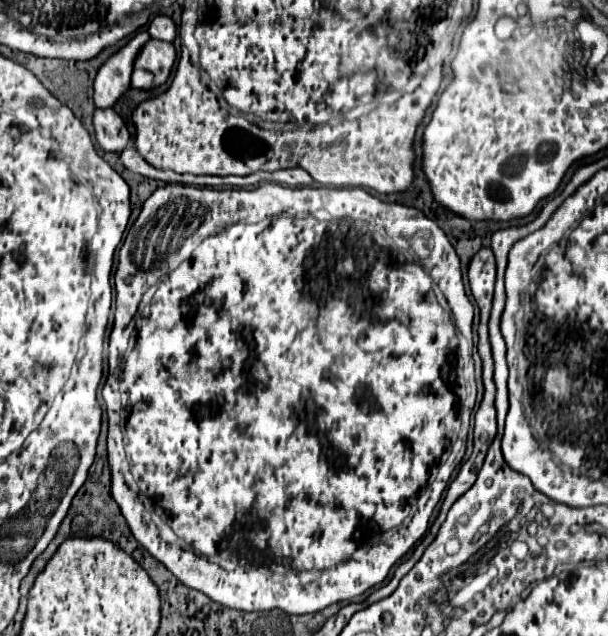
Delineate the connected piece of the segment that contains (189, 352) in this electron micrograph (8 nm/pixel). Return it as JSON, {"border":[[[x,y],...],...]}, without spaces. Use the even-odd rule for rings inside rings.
{"border":[[[265,183],[265,185],[259,185],[259,187],[255,187],[255,189],[252,189],[252,191],[250,191],[250,190],[248,190],[248,189],[245,189],[245,188],[224,188],[224,190],[221,190],[221,189],[216,189],[216,188],[212,188],[212,187],[209,187],[209,188],[208,188],[208,187],[205,187],[205,188],[201,188],[201,187],[194,187],[194,186],[189,186],[189,185],[163,185],[163,187],[159,187],[159,189],[157,189],[157,191],[153,191],[153,195],[151,195],[151,197],[149,197],[149,199],[147,199],[147,201],[145,201],[145,203],[143,203],[143,209],[141,209],[141,213],[139,213],[139,217],[137,217],[137,221],[135,221],[135,223],[133,223],[133,225],[131,225],[131,229],[129,229],[129,233],[127,233],[127,237],[125,237],[125,241],[123,241],[123,245],[121,245],[121,249],[119,249],[119,265],[117,265],[117,271],[115,271],[115,291],[116,291],[116,296],[115,296],[115,313],[114,313],[114,323],[113,323],[113,331],[111,331],[111,335],[109,335],[109,346],[108,346],[108,367],[109,367],[109,374],[108,374],[108,377],[107,377],[107,381],[106,381],[106,383],[105,383],[105,385],[104,385],[104,387],[103,387],[103,390],[102,390],[102,396],[103,396],[103,398],[104,398],[104,400],[105,400],[105,401],[106,401],[106,410],[107,410],[107,415],[108,415],[108,431],[107,431],[107,455],[108,455],[108,461],[109,461],[109,467],[111,467],[111,497],[113,497],[113,499],[115,499],[115,503],[117,503],[117,505],[119,505],[119,509],[121,509],[121,513],[123,513],[123,517],[125,517],[125,521],[127,521],[127,525],[129,525],[129,529],[131,529],[131,533],[133,533],[133,537],[135,537],[135,539],[137,539],[137,541],[139,541],[139,543],[141,543],[141,545],[143,545],[143,547],[145,547],[145,549],[147,549],[147,551],[149,551],[149,553],[151,553],[151,555],[153,555],[153,557],[155,557],[155,559],[157,559],[157,561],[159,561],[159,563],[163,563],[163,565],[165,565],[165,567],[167,567],[167,569],[169,569],[169,571],[171,571],[171,573],[173,573],[173,575],[175,575],[175,577],[177,577],[177,579],[179,579],[179,581],[181,581],[181,583],[183,583],[183,585],[187,585],[187,587],[191,587],[191,589],[197,589],[197,591],[201,591],[201,593],[205,593],[205,595],[207,595],[207,597],[209,597],[209,599],[213,599],[213,601],[215,601],[215,603],[219,603],[219,605],[225,605],[225,607],[229,607],[229,609],[239,609],[239,611],[271,611],[271,609],[281,609],[281,611],[285,611],[285,613],[291,613],[291,615],[305,615],[305,613],[315,613],[315,611],[323,611],[323,609],[325,609],[325,607],[329,607],[329,605],[333,605],[333,603],[339,603],[339,601],[349,601],[349,599],[355,599],[355,597],[359,597],[359,595],[363,595],[363,593],[365,593],[365,591],[367,591],[367,589],[371,589],[371,587],[375,587],[375,585],[379,585],[379,583],[383,583],[383,581],[385,581],[385,577],[387,577],[387,575],[389,575],[389,571],[391,571],[391,567],[393,567],[393,565],[395,565],[395,563],[397,563],[397,561],[401,561],[401,557],[403,557],[403,555],[405,555],[405,553],[407,553],[407,551],[409,551],[409,549],[411,549],[411,547],[413,547],[413,545],[415,545],[415,543],[417,543],[417,541],[419,541],[419,539],[421,539],[421,537],[423,537],[423,535],[425,535],[425,531],[427,531],[427,527],[429,527],[429,519],[431,519],[431,513],[433,513],[433,509],[435,509],[435,505],[437,505],[437,503],[439,503],[439,501],[440,501],[440,499],[441,499],[441,496],[442,496],[442,494],[443,494],[443,492],[444,492],[444,491],[445,491],[445,489],[446,489],[446,488],[447,488],[447,486],[448,486],[448,482],[449,482],[449,477],[451,477],[451,473],[453,473],[453,471],[455,471],[455,467],[457,467],[457,465],[459,465],[459,463],[461,463],[461,459],[463,459],[463,453],[465,453],[465,452],[466,452],[466,442],[467,442],[467,436],[468,436],[468,432],[469,432],[469,428],[470,428],[470,422],[469,422],[469,425],[466,425],[466,424],[467,424],[467,423],[465,423],[465,422],[464,422],[464,420],[465,420],[465,416],[466,416],[466,417],[467,417],[467,414],[466,414],[466,413],[467,413],[467,412],[464,412],[464,410],[465,410],[465,407],[471,407],[471,403],[473,403],[473,409],[474,409],[474,406],[475,406],[475,401],[476,401],[476,395],[477,395],[477,389],[476,389],[476,380],[475,380],[475,385],[471,385],[471,389],[469,389],[469,391],[467,391],[467,389],[463,389],[463,387],[461,387],[461,385],[459,385],[459,383],[457,383],[457,377],[455,377],[455,367],[453,367],[453,361],[451,361],[451,359],[453,359],[453,357],[455,357],[455,355],[453,355],[453,353],[455,353],[455,351],[457,351],[457,347],[459,347],[459,339],[457,339],[457,331],[459,331],[459,335],[471,335],[471,341],[473,341],[473,335],[472,335],[472,332],[471,332],[471,321],[473,321],[473,305],[471,305],[471,303],[469,303],[469,298],[468,298],[468,297],[467,297],[467,295],[466,295],[466,293],[465,293],[465,289],[464,289],[464,285],[463,285],[463,281],[462,281],[462,272],[461,272],[461,271],[459,271],[459,257],[457,257],[457,253],[455,253],[455,249],[453,249],[453,247],[451,247],[451,243],[449,243],[449,239],[447,239],[447,237],[445,237],[445,233],[443,233],[443,231],[441,231],[441,229],[439,229],[439,225],[437,225],[437,223],[435,223],[435,221],[431,221],[431,219],[429,219],[429,217],[425,217],[425,215],[423,215],[423,213],[421,213],[421,211],[419,211],[419,209],[413,209],[413,207],[405,207],[405,205],[395,205],[395,203],[385,203],[385,201],[379,201],[379,199],[377,199],[377,197],[373,197],[373,195],[371,195],[371,193],[367,193],[367,191],[365,191],[365,189],[331,189],[331,187],[281,187],[281,185],[277,185],[277,183]],[[341,227],[343,227],[343,261],[341,261]],[[417,231],[429,231],[429,233],[433,233],[433,249],[431,249],[431,253],[429,253],[429,257],[427,257],[427,259],[419,259],[419,257],[417,257],[417,255],[415,255],[415,251],[413,251],[413,249],[411,249],[411,237],[413,237],[413,235],[415,235],[415,233],[417,233]],[[447,303],[449,303],[449,307],[451,307],[451,311],[453,311],[453,319],[455,319],[455,323],[453,323],[453,319],[451,319],[451,315],[449,315],[449,313],[447,313],[447,311],[445,311],[445,309],[449,309],[449,307],[447,307]],[[121,337],[123,337],[123,339],[125,339],[125,341],[127,341],[127,347],[125,347],[125,349],[123,349],[123,351],[119,351],[119,347],[121,347],[121,345],[119,345],[119,343],[123,343],[123,341],[121,341]],[[117,381],[119,381],[119,389],[121,389],[121,401],[120,401],[120,400],[119,400],[119,399],[117,399],[117,397],[119,397],[119,395],[117,395],[117,393],[116,393],[116,392],[117,392],[117,384],[118,384],[118,383],[117,383]],[[113,406],[116,406],[116,408],[117,408],[117,409],[118,409],[118,411],[119,411],[119,410],[120,410],[120,411],[122,411],[122,410],[123,410],[123,407],[125,407],[125,409],[127,409],[127,413],[129,413],[129,417],[127,417],[127,423],[125,423],[125,429],[121,429],[121,427],[119,427],[119,425],[121,425],[121,420],[122,420],[122,418],[121,418],[121,414],[118,414],[118,415],[116,415],[116,416],[115,416],[115,415],[114,415],[114,414],[113,414],[113,410],[112,410],[112,407],[113,407]],[[153,497],[155,497],[155,501],[159,501],[159,509],[157,509],[157,511],[159,511],[159,519],[161,519],[161,521],[163,521],[163,523],[167,523],[167,525],[169,525],[169,527],[171,527],[171,531],[173,531],[173,533],[175,533],[175,535],[177,535],[177,537],[173,537],[173,539],[169,539],[169,541],[167,541],[167,539],[165,539],[165,537],[161,537],[161,535],[159,535],[159,529],[157,529],[157,525],[155,525],[155,523],[153,523],[153,521],[151,521],[151,513],[149,513],[149,507],[151,507],[151,505],[153,505],[153,503],[151,503],[151,501],[153,501]],[[381,533],[387,533],[387,541],[385,541],[385,543],[379,543],[379,539],[381,539]]]}

